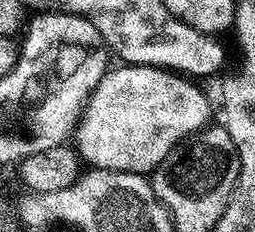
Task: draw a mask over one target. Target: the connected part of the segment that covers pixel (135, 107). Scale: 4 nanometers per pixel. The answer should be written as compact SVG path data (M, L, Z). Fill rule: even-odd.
M147 64L112 67L93 90L83 107L73 133L73 144L80 157L91 168L108 168L110 171L150 174L182 140L208 125L211 104L198 88L198 83L165 68L151 68Z

